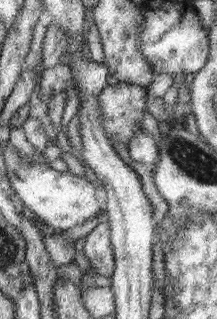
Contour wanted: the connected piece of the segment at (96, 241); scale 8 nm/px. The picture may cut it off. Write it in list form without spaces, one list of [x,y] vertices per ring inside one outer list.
[[[107,222],[98,224],[84,240],[83,250],[90,265],[102,276],[110,277],[115,269],[115,259]]]

